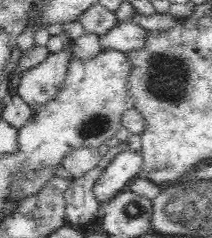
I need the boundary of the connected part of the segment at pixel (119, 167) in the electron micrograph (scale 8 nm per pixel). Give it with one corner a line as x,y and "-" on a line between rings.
127,148
120,151
101,172
95,182
93,192
102,205
108,203
117,195
128,189
130,184
141,175
143,160
140,152

